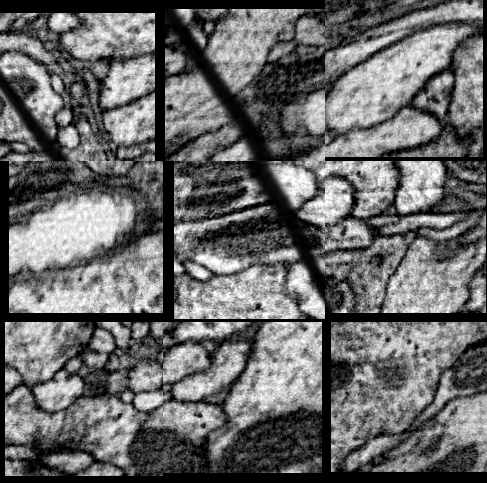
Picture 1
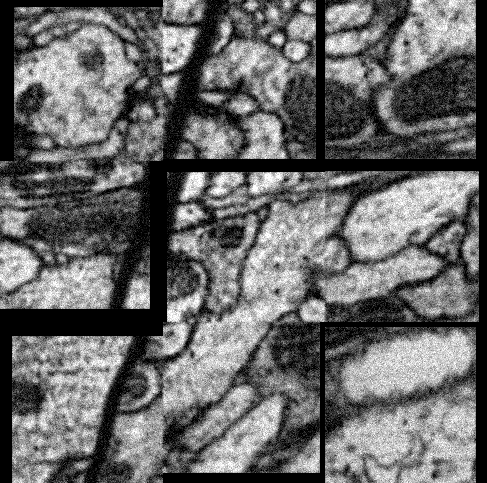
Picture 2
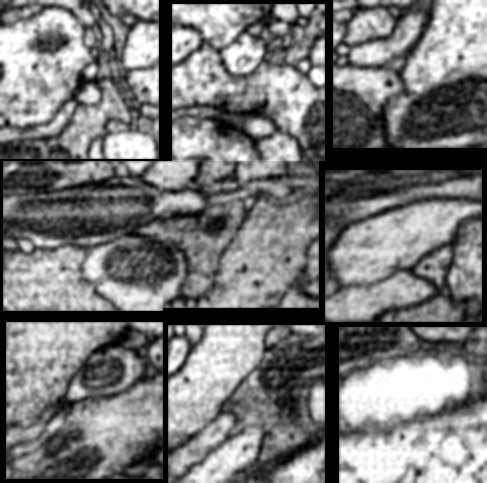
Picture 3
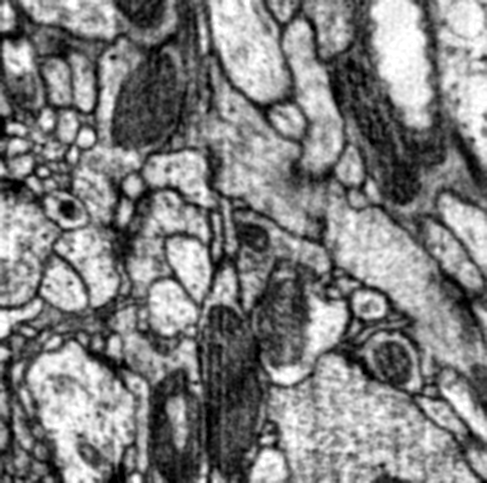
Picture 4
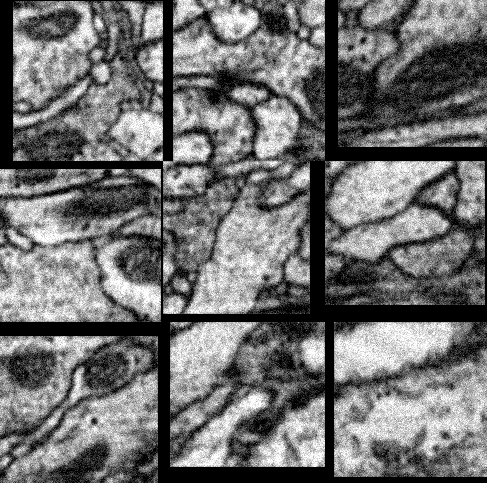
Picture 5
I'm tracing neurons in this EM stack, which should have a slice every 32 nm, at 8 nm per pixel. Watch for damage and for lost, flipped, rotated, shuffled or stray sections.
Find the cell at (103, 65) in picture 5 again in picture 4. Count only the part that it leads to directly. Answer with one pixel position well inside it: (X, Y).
(112, 350)

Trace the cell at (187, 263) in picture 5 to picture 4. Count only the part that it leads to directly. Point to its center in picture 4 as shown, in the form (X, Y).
(264, 244)

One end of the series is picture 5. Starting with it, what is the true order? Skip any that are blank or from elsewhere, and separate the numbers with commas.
5, 1, 3, 2, 4

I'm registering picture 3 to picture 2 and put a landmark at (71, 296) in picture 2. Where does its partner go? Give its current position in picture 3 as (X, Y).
(38, 288)

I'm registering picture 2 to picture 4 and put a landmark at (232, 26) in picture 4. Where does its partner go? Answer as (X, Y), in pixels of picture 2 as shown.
(411, 197)

